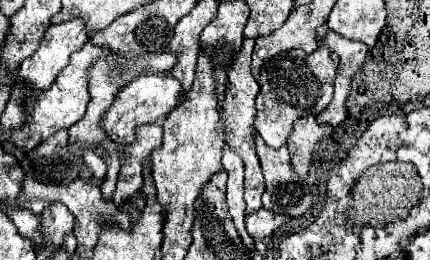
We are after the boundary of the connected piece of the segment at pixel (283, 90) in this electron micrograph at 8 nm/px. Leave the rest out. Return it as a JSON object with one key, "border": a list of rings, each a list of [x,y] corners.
{"border":[[[326,24],[317,28],[316,34],[320,40],[316,52],[304,54],[302,50],[286,50],[268,60],[268,64],[260,70],[260,92],[256,98],[258,118],[254,124],[256,132],[270,148],[282,148],[288,142],[294,120],[300,116],[317,115],[330,104],[340,58],[321,41],[328,32],[330,28]]]}

